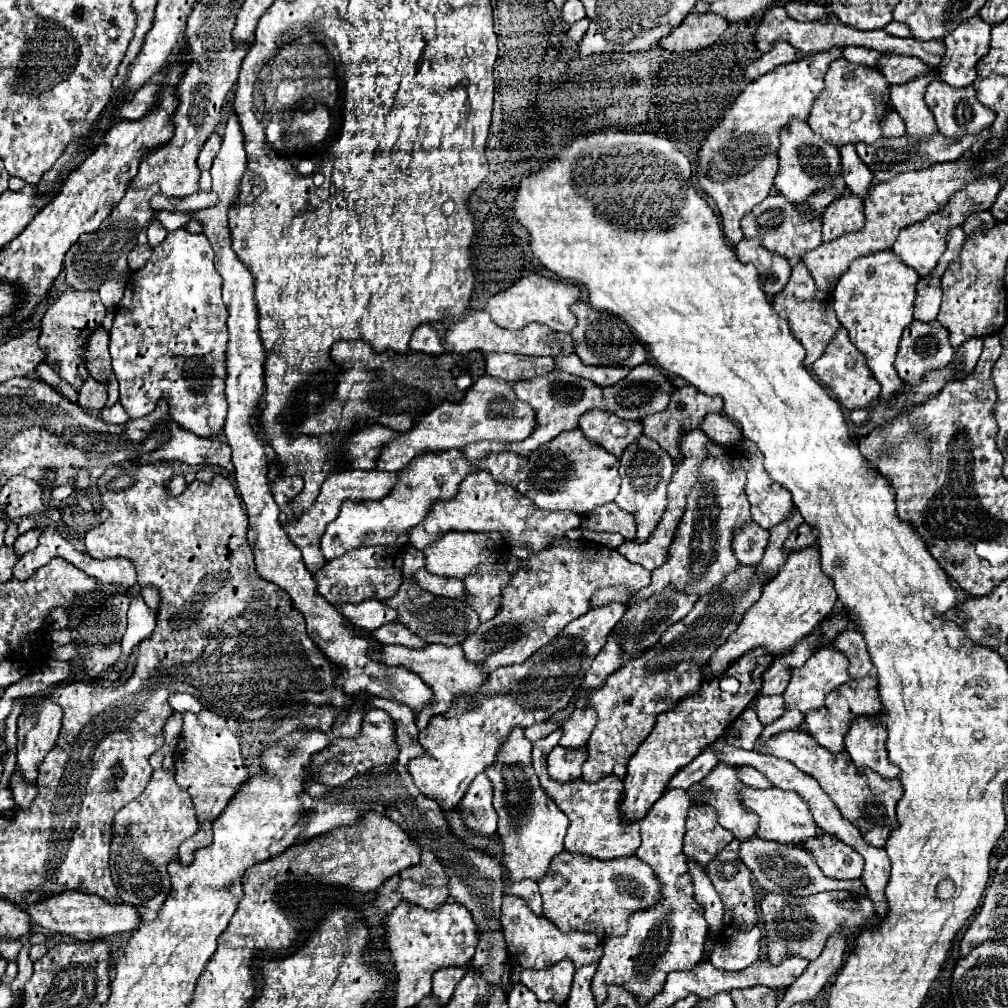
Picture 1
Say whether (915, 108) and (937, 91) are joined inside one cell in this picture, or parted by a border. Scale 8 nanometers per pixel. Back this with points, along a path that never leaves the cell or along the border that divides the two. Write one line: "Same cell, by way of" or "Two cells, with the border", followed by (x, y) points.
Two cells, with the border (938, 78), (928, 84), (925, 93), (926, 106), (934, 115), (938, 131)

